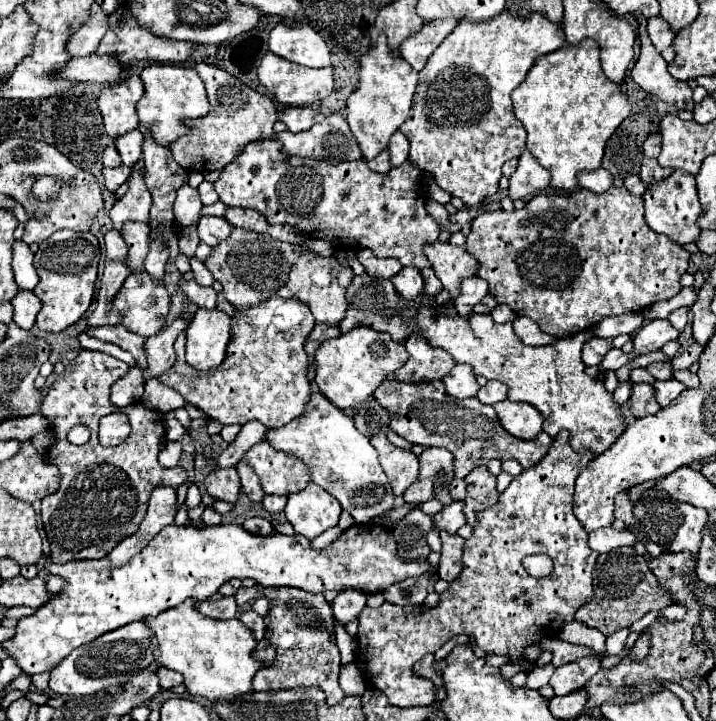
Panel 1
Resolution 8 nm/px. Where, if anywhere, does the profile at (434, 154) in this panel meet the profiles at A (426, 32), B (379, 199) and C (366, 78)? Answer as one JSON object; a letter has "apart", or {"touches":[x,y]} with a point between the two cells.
{"A":{"touches":[438,47]},"B":{"touches":[415,165]},"C":{"touches":[411,102]}}

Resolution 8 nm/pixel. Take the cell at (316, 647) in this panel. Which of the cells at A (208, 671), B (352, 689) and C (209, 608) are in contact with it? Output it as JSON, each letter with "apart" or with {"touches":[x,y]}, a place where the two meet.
{"A":{"touches":[253,677]},"B":{"touches":[339,682]},"C":{"touches":[236,601]}}

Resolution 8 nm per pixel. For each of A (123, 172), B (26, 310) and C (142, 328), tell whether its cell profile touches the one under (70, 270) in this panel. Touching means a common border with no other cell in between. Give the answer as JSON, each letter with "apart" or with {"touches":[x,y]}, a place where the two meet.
{"A":"apart","B":{"touches":[41,305]},"C":"apart"}

